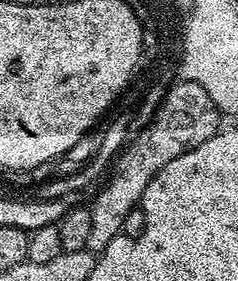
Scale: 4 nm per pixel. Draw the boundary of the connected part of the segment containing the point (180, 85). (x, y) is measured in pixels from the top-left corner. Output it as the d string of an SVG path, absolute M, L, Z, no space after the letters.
M179 79L168 88L155 117L137 134L133 140L135 142L131 146L128 144L118 154L110 170L111 178L108 179L107 186L96 195L95 202L90 202L93 224L89 227L87 249L93 251L92 254L102 253L103 248L112 239L124 232L123 224L126 223L131 208L134 205L136 208L142 202L145 187L149 187L153 175L157 175L157 171L161 171L165 163L173 163L177 155L205 143L214 133L220 132L219 120L221 120L220 111L215 106L215 100L205 91L205 87Z

